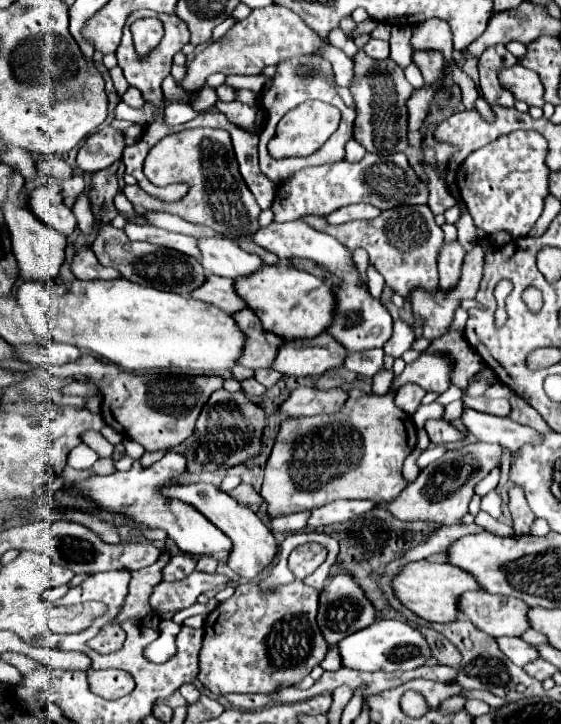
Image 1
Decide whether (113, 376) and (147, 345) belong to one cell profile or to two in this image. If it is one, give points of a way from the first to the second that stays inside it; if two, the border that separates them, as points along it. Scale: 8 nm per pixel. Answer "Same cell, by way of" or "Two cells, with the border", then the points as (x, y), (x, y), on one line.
Two cells, with the border (85, 352), (92, 353), (132, 373), (142, 374), (143, 372), (151, 371), (167, 371), (180, 375), (216, 375), (221, 377)

